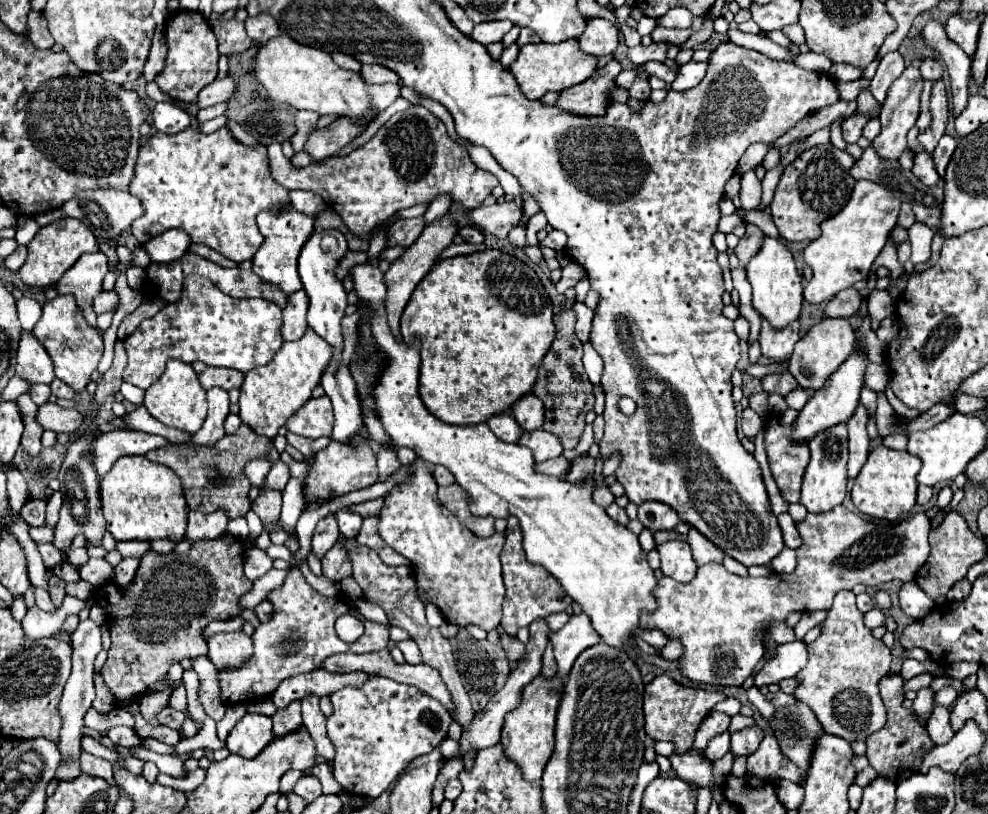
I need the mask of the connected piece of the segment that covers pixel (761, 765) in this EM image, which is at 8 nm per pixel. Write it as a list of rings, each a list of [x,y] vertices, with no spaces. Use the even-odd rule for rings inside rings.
[[[766,735],[760,743],[760,747],[748,757],[748,773],[756,775],[768,783],[774,783],[774,779],[788,779],[794,783],[804,783],[804,777],[800,775],[800,769],[792,765],[792,761],[784,759],[778,751],[778,741],[774,735]]]

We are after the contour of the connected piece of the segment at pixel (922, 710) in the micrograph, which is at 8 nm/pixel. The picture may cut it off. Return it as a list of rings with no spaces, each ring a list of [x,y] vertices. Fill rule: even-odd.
[[[922,687],[918,693],[916,693],[916,699],[914,699],[914,713],[918,715],[920,721],[926,721],[930,711],[932,711],[932,703],[934,703],[934,691],[930,687]]]

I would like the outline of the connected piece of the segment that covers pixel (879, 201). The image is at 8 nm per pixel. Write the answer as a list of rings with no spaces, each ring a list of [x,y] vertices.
[[[856,181],[848,205],[834,217],[822,223],[822,235],[808,243],[804,249],[804,261],[812,269],[812,279],[804,287],[804,299],[820,305],[830,301],[842,289],[852,287],[856,281],[868,277],[870,267],[882,251],[890,231],[896,225],[900,213],[900,201],[892,197],[884,187],[872,181]]]

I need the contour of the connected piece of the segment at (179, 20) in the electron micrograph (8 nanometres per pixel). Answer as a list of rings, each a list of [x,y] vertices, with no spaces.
[[[186,11],[186,13],[176,13],[166,25],[166,38],[168,45],[168,55],[164,61],[164,69],[156,75],[158,87],[182,101],[194,103],[200,89],[212,83],[218,75],[218,41],[210,29],[210,23],[206,17],[202,17],[198,11]]]

